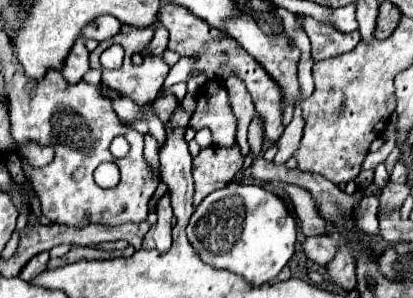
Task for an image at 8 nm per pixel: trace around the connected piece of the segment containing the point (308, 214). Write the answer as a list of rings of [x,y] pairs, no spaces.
[[[284,184],[284,192],[290,196],[294,204],[296,218],[300,220],[300,228],[304,236],[326,234],[326,226],[324,222],[320,222],[320,214],[316,210],[316,202],[312,200],[312,196],[304,188],[296,188],[292,184]]]

